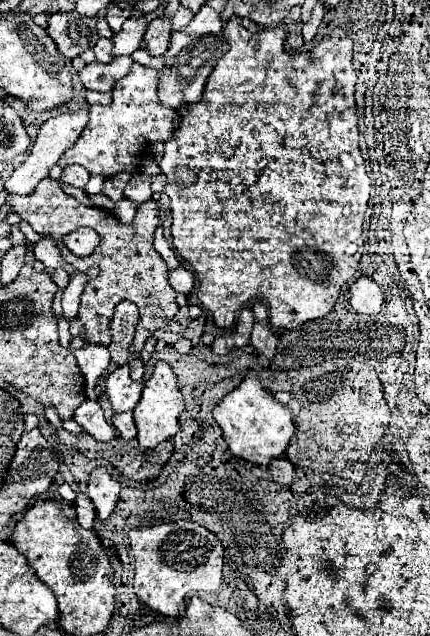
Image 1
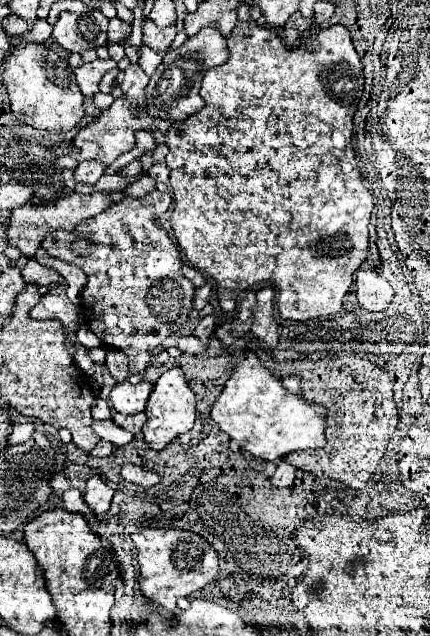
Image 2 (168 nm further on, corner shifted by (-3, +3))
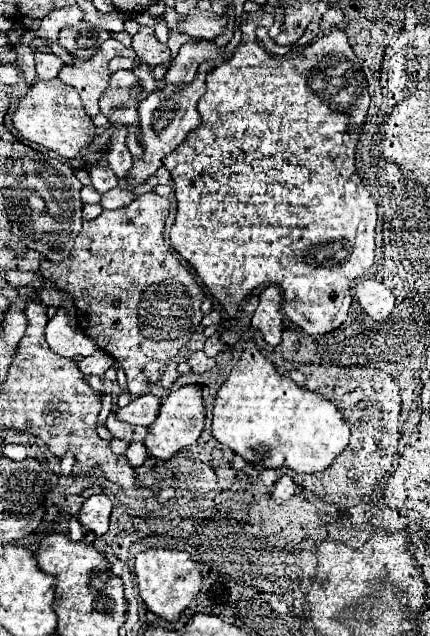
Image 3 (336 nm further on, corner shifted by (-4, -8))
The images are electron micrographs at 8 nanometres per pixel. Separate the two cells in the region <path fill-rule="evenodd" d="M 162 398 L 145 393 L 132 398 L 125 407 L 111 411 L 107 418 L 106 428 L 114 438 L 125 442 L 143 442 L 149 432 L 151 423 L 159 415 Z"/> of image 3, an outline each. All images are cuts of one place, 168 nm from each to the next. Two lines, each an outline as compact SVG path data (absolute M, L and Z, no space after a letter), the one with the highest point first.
M145 393L132 398L125 407L119 407L115 411L116 417L126 424L150 426L159 415L162 398Z
M111 411L107 418L106 428L113 434L114 438L125 440L125 442L143 442L145 436L149 432L149 427L134 424L126 424L122 420L118 420L115 411Z

